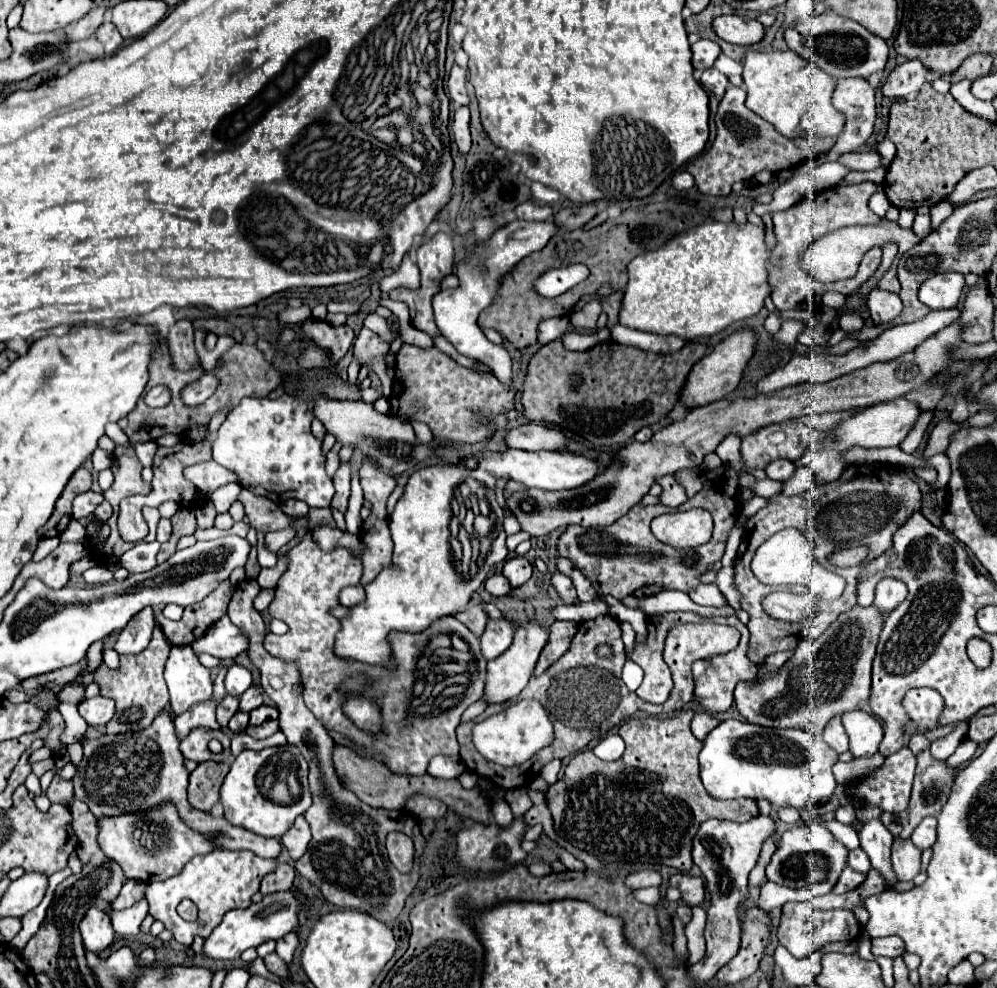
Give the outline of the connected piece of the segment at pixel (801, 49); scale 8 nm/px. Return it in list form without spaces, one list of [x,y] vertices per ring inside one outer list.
[[[823,12],[811,16],[805,22],[789,26],[785,30],[785,40],[793,52],[803,56],[807,62],[819,66],[833,78],[849,78],[849,76],[869,78],[873,72],[885,68],[889,54],[889,48],[883,38],[835,12]]]

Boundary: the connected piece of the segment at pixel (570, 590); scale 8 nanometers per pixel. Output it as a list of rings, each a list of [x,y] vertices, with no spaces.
[[[555,572],[555,576],[553,576],[551,582],[553,582],[555,592],[563,598],[565,604],[573,604],[577,600],[577,592],[575,592],[575,586],[573,586],[573,582],[571,582],[569,576],[565,576],[561,572]]]

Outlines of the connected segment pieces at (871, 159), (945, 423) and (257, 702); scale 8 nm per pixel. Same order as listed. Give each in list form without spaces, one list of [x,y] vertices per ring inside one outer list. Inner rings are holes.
[[[875,150],[865,152],[847,152],[839,158],[841,164],[849,166],[851,170],[875,170],[881,166],[881,156]]]
[[[941,420],[937,422],[937,426],[933,428],[933,432],[930,432],[927,446],[925,446],[925,452],[923,452],[923,458],[929,458],[929,456],[935,456],[939,452],[945,452],[947,446],[949,446],[949,438],[951,434],[959,428],[961,424],[953,424],[949,420]]]
[[[251,686],[249,690],[245,690],[243,694],[241,694],[241,710],[243,712],[251,712],[251,710],[255,710],[255,708],[259,708],[261,704],[263,704],[263,694],[261,694],[261,690],[257,688],[257,686]]]

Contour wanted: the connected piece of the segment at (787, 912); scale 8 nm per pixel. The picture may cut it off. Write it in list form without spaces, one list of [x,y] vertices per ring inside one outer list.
[[[787,902],[777,928],[779,944],[783,944],[795,958],[807,958],[829,942],[853,942],[859,940],[859,936],[861,924],[855,920],[851,910],[813,910],[813,906],[805,902]]]

